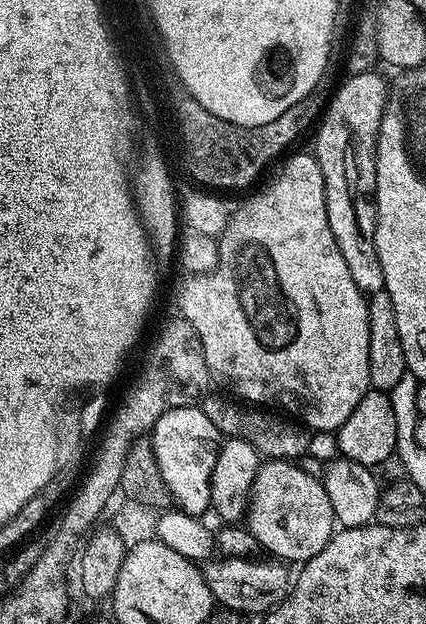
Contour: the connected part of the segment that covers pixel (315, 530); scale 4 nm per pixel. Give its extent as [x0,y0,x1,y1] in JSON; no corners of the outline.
[249,459,337,562]

